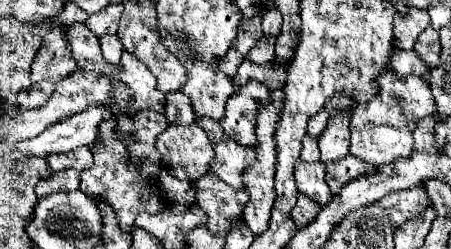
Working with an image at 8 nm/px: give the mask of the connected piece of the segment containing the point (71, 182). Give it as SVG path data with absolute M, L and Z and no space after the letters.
M77 170L53 172L49 178L43 178L35 188L37 196L49 196L53 192L71 192L71 190L79 190L79 172Z

